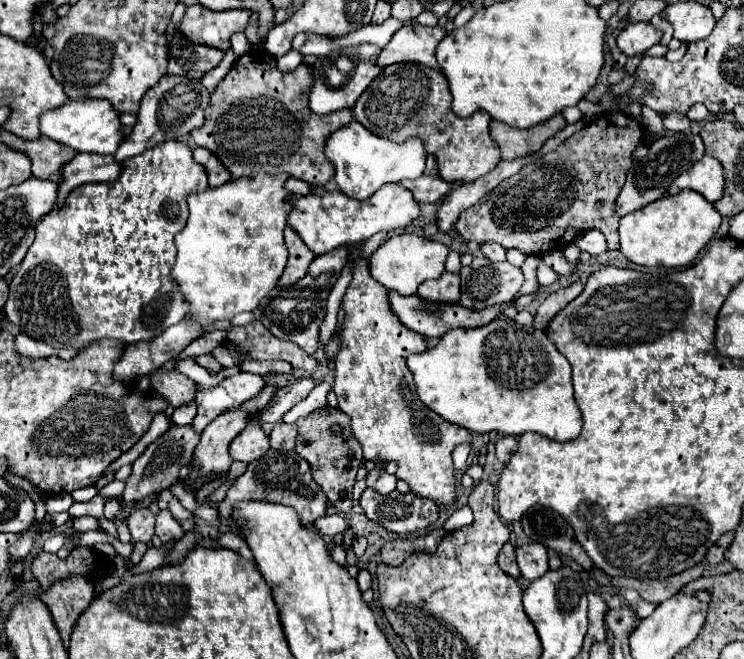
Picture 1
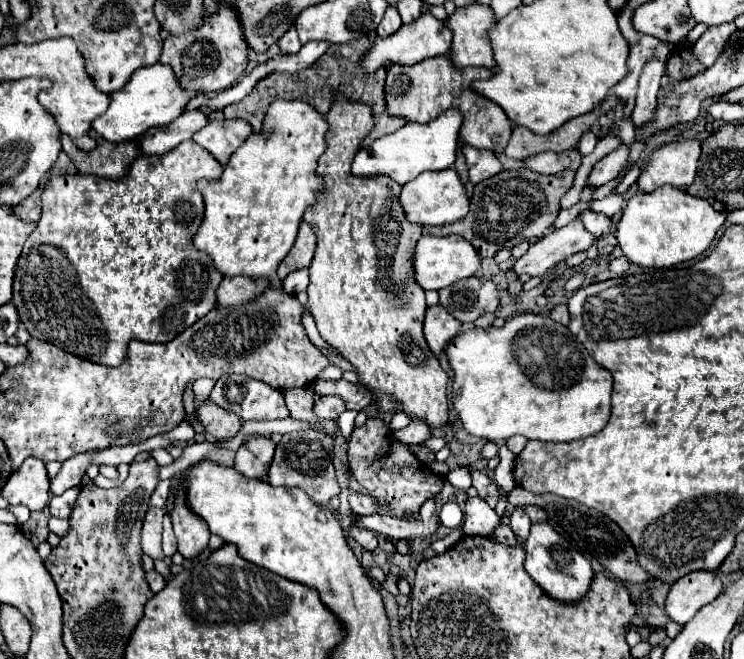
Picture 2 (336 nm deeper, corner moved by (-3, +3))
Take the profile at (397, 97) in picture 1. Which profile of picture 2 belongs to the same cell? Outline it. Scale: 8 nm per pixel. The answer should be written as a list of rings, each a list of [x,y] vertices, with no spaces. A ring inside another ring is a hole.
[[[433,56],[413,66],[393,64],[385,82],[387,110],[391,116],[401,116],[401,118],[407,118],[409,122],[429,122],[437,114],[445,112],[447,108],[457,108],[463,114],[461,138],[469,146],[503,152],[513,132],[509,118],[495,102],[485,100],[485,96],[479,96],[471,88],[471,82],[467,82],[475,78],[487,78],[491,74],[493,72],[487,68],[455,68],[449,56]]]

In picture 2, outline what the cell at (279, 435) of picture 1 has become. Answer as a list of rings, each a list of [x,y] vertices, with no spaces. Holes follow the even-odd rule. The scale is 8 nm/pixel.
[[[321,396],[315,402],[315,414],[323,420],[327,420],[327,418],[335,420],[343,410],[345,410],[345,404],[343,404],[341,396]]]

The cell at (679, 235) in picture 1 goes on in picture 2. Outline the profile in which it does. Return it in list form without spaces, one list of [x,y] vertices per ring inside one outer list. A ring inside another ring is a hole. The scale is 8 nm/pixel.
[[[663,186],[651,194],[637,192],[627,202],[617,226],[617,240],[629,262],[647,268],[669,268],[701,256],[711,246],[725,218],[727,214],[717,212],[707,200],[673,186]]]

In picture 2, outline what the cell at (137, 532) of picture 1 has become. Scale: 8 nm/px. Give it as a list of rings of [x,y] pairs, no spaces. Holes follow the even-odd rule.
[[[149,508],[145,520],[143,520],[143,536],[141,536],[141,546],[143,552],[153,558],[161,560],[163,550],[161,550],[161,522],[163,522],[165,512],[159,508]]]

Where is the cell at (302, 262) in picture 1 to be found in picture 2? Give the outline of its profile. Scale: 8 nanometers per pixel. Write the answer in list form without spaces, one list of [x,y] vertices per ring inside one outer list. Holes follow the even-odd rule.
[[[301,222],[299,226],[299,234],[297,240],[291,248],[291,252],[285,256],[283,264],[279,264],[277,268],[277,276],[283,280],[287,274],[299,270],[299,268],[307,268],[313,260],[313,252],[315,252],[315,232],[309,228],[307,222]]]

